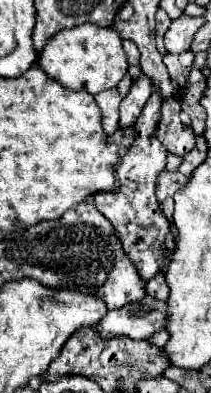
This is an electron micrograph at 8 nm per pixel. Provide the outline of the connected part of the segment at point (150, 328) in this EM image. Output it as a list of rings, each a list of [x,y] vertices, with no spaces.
[[[144,296],[140,302],[110,310],[94,328],[100,338],[126,336],[130,340],[144,340],[164,328],[164,306],[166,302]]]

